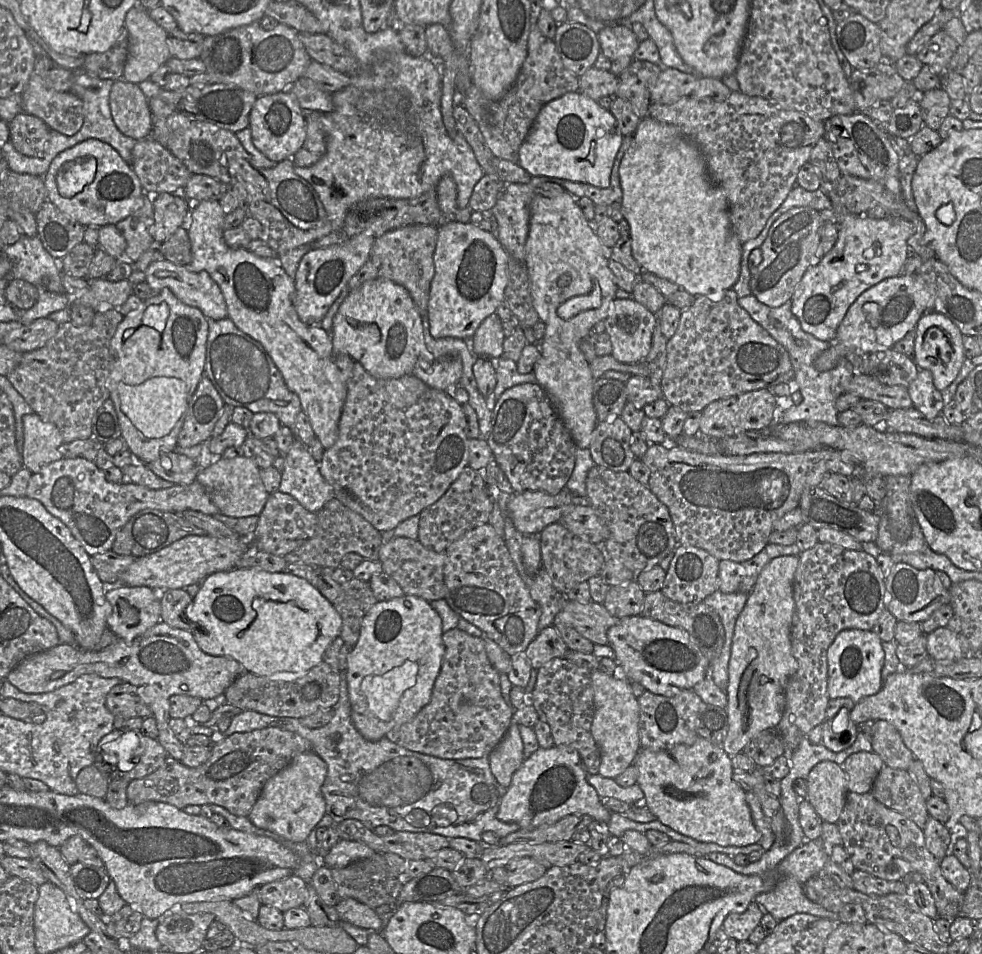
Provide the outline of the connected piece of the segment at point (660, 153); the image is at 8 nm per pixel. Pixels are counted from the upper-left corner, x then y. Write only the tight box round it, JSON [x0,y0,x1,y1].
[619,116,742,301]

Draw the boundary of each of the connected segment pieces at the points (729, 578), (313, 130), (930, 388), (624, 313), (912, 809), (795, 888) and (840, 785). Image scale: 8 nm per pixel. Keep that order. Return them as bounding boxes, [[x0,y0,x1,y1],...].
[[719,544,799,594],[291,112,326,167],[908,369,945,419],[605,298,656,363],[871,765,929,829],[755,876,839,922],[807,760,850,823]]

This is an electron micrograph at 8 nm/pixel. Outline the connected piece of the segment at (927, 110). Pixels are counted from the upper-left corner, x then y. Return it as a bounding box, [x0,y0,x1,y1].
[918,87,951,130]

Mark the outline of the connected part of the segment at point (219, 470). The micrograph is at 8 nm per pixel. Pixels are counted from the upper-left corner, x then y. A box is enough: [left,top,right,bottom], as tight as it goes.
[196,455,269,517]

